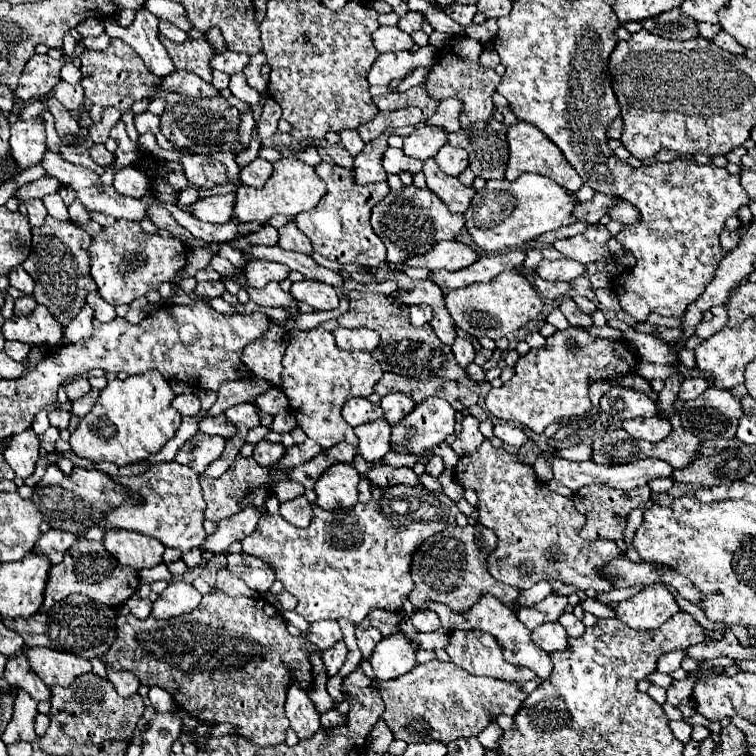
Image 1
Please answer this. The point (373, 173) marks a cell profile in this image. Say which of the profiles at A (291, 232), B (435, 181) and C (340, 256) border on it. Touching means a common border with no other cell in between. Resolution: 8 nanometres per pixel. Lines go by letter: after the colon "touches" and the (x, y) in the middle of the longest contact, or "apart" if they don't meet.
A: apart
B: apart
C: touches (365, 184)

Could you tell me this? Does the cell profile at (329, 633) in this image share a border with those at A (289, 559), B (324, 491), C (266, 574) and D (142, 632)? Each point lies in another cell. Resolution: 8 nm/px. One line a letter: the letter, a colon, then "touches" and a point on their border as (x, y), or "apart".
A: touches (323, 619)
B: apart
C: apart
D: touches (313, 644)

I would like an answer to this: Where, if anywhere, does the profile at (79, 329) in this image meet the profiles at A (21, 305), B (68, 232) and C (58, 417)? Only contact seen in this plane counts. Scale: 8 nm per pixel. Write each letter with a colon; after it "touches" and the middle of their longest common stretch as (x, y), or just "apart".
A: apart
B: touches (76, 314)
C: apart

